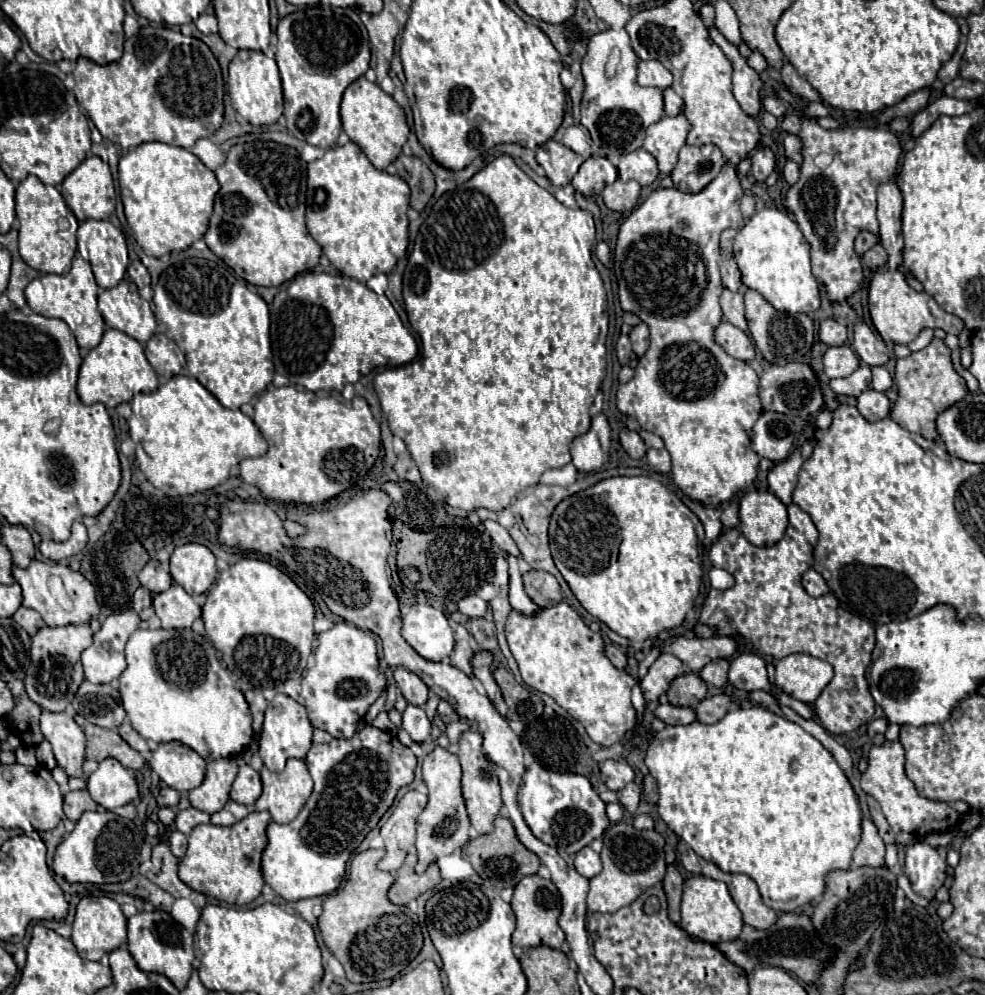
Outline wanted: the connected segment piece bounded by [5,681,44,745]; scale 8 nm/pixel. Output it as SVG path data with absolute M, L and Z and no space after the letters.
M11 681L7 683L11 693L15 695L17 703L15 703L15 711L11 711L9 715L5 715L5 719L13 725L13 729L17 729L23 744L39 745L44 740L40 731L39 718L42 712L39 705L31 703L31 699L25 693L23 681Z

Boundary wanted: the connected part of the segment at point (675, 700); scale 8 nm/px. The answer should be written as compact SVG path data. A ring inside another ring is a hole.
M697 673L679 675L667 691L669 703L679 707L695 707L705 695L707 695L707 685Z

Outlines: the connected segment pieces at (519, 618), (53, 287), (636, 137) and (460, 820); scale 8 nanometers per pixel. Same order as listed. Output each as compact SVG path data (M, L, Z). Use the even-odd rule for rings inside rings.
M567 603L541 609L533 617L511 611L505 635L523 681L553 697L587 729L595 743L609 747L619 743L629 731L643 733L643 729L637 727L637 713L631 705L631 687L635 685L635 679L617 669L603 655L601 635L591 631Z
M75 255L71 271L65 275L41 275L33 279L27 285L27 305L31 307L33 313L39 313L43 317L55 317L63 319L69 329L73 331L79 347L93 349L99 345L103 331L105 331L105 321L97 309L97 283L91 273L91 265L81 259L81 255Z
M607 29L599 35L591 35L587 53L581 59L581 71L585 79L585 91L581 99L581 125L589 129L595 147L601 149L611 161L617 161L621 155L639 149L643 145L647 127L663 117L663 93L657 87L641 87L637 83L637 63L639 59L625 29ZM613 47L619 47L621 59L615 77L607 77L605 63Z
M435 747L425 759L423 759L423 781L429 791L427 807L421 811L417 819L417 865L415 871L423 873L431 863L435 863L439 857L453 853L455 849L461 849L469 841L469 817L465 811L465 801L461 795L461 765L457 755L449 753L447 749Z

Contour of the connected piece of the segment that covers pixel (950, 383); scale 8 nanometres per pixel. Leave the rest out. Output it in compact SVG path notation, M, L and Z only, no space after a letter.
M933 339L925 349L897 359L895 383L899 389L899 399L895 401L891 419L895 419L895 423L899 423L903 429L919 433L931 441L939 439L935 431L937 415L967 395L965 379L955 371L951 363L951 349L941 339Z

